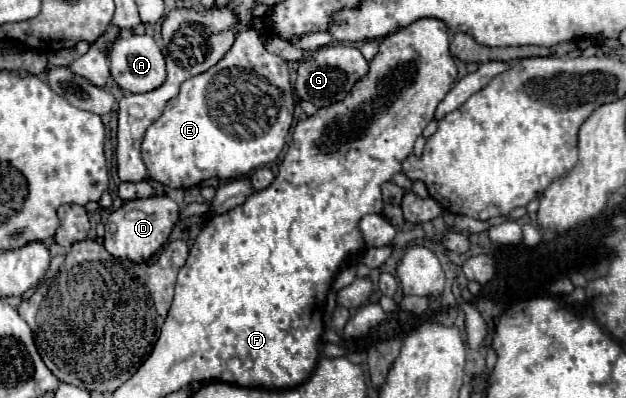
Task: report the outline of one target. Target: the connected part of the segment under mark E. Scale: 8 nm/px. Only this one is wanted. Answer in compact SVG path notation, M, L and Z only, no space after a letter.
M240 31L236 35L236 43L230 47L228 55L216 63L216 67L186 79L180 85L180 93L166 103L162 115L144 133L142 157L154 181L176 189L186 189L212 177L224 181L240 179L254 169L272 163L280 155L292 125L292 113L294 97L286 61L264 49L258 31Z

